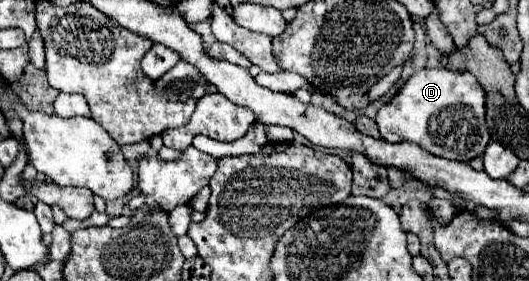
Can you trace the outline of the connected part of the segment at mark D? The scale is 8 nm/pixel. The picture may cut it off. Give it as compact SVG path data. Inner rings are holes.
M447 67L415 71L397 95L377 111L375 123L385 141L411 141L437 157L463 163L479 157L489 143L483 87L473 73Z

